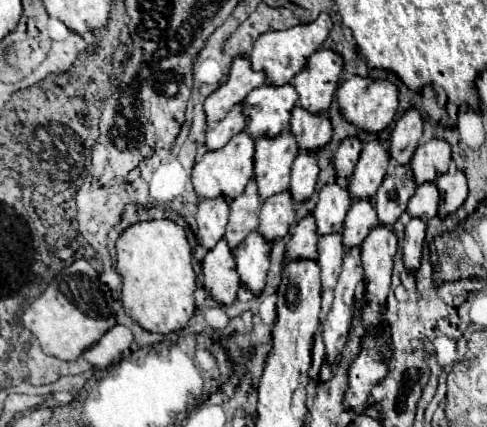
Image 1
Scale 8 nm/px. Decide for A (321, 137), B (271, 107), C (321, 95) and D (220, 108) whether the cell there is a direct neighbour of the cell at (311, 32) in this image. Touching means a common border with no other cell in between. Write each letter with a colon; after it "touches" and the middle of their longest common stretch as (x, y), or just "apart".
A: apart
B: touches (277, 83)
C: touches (306, 62)
D: touches (256, 70)

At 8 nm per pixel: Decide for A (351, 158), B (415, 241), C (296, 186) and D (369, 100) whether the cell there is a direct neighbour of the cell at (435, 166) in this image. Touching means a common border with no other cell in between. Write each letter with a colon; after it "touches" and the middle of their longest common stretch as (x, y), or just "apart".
A: apart
B: apart
C: apart
D: apart

